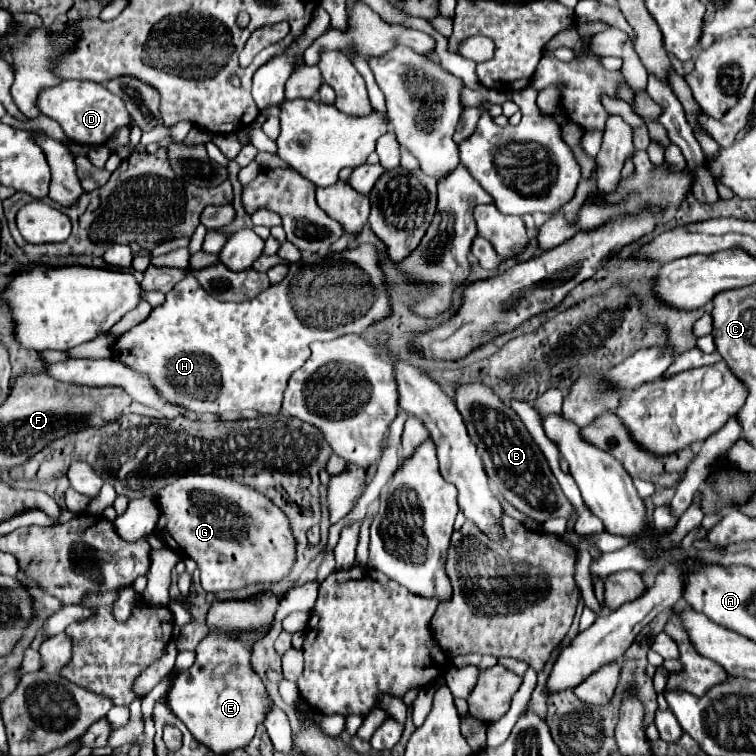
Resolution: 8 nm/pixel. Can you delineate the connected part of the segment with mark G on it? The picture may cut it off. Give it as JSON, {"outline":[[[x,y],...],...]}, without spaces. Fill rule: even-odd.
{"outline":[[[187,474],[173,484],[157,492],[157,506],[161,518],[157,522],[155,534],[175,552],[181,552],[193,558],[201,570],[201,586],[207,592],[221,590],[241,590],[251,584],[275,584],[287,578],[295,564],[295,546],[297,540],[291,532],[289,518],[285,512],[279,512],[265,494],[239,484],[233,478],[219,474]]]}

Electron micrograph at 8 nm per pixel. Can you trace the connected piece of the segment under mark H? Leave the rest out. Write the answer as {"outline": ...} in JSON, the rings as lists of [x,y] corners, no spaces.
{"outline":[[[365,242],[341,252],[301,256],[301,260],[289,264],[285,280],[271,284],[251,302],[231,304],[213,300],[213,296],[193,280],[193,274],[187,272],[185,278],[167,292],[163,306],[153,308],[141,324],[117,338],[111,348],[111,358],[127,368],[147,374],[149,382],[165,402],[189,412],[221,416],[225,412],[255,410],[259,414],[275,414],[281,410],[289,376],[309,358],[311,342],[335,340],[345,334],[363,334],[369,326],[391,314],[391,298],[385,274],[379,268],[377,248]]]}

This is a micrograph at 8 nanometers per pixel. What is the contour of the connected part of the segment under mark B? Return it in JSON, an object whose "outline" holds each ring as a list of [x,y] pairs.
{"outline":[[[467,384],[457,386],[455,404],[465,420],[471,440],[477,446],[479,456],[483,458],[485,472],[489,474],[491,486],[519,512],[527,514],[531,520],[543,524],[551,518],[569,518],[575,516],[573,506],[557,486],[555,476],[551,474],[547,460],[543,458],[537,444],[531,440],[523,422],[513,408],[505,406],[487,386]]]}

